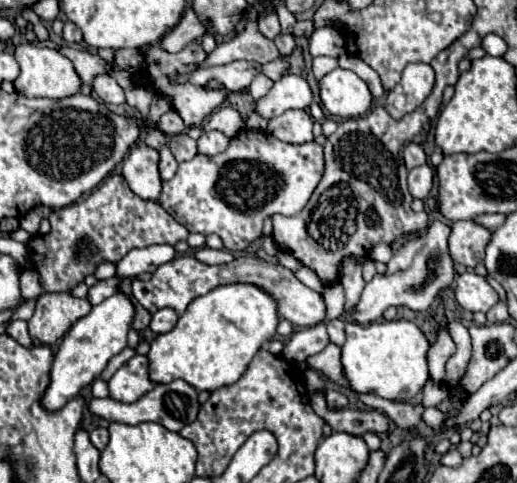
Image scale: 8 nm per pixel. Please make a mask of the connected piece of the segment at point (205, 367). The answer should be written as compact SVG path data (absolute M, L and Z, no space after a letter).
M225 284L217 286L205 296L195 298L187 310L179 316L177 324L173 330L159 334L151 342L149 350L149 376L155 384L169 384L175 378L187 380L191 386L195 386L199 392L201 390L217 390L229 384L235 384L239 376L247 370L249 362L257 354L257 350L275 336L279 324L279 312L277 312L277 300L261 290L255 284Z

